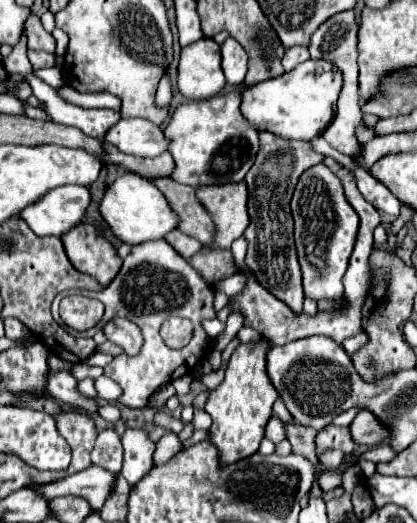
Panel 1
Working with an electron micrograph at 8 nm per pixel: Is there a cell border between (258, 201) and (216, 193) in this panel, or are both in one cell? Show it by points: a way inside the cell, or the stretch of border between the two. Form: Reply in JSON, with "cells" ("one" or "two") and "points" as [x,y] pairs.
{"cells":"two","points":[[244,236],[245,230],[249,227],[250,224],[250,218],[248,213],[249,191],[245,179]]}

